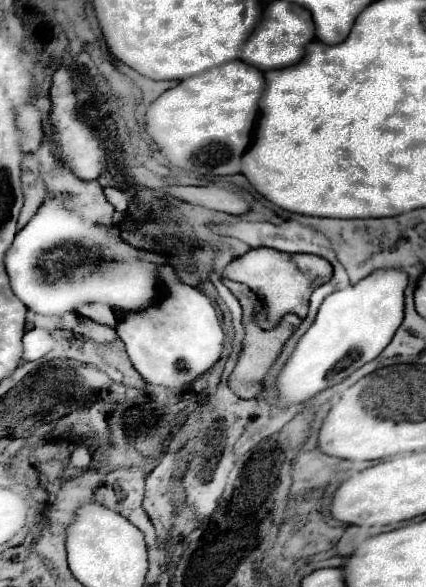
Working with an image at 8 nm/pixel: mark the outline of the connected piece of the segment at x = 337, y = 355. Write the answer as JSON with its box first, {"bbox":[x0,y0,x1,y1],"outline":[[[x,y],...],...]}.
{"bbox":[279,269,407,403],"outline":[[[379,269],[347,289],[327,295],[319,307],[315,323],[297,343],[297,349],[279,373],[279,403],[301,403],[315,393],[343,381],[361,365],[373,361],[393,339],[403,323],[407,273],[401,269]]]}

